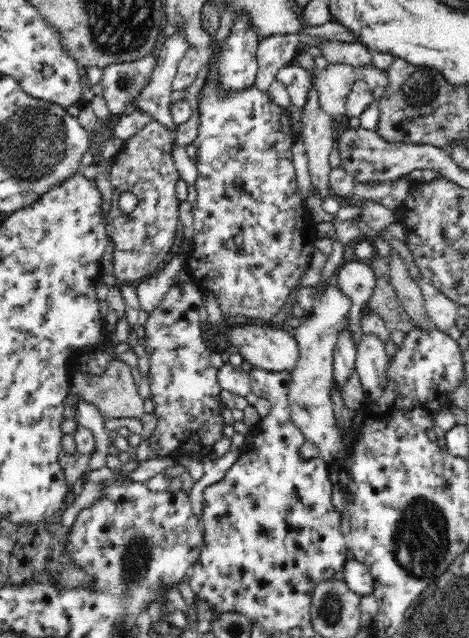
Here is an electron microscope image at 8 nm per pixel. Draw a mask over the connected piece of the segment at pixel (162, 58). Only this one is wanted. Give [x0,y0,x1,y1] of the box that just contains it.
[132,26,189,133]

